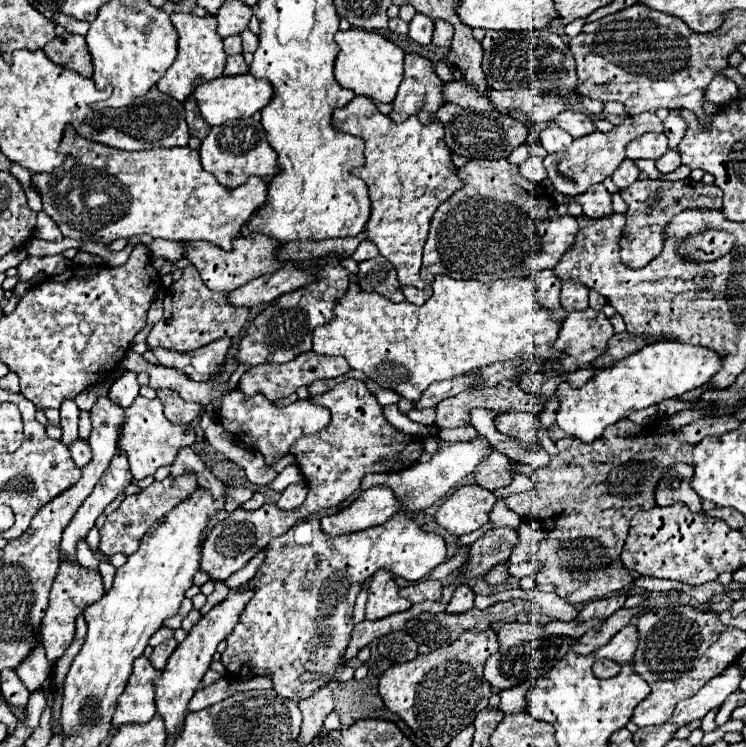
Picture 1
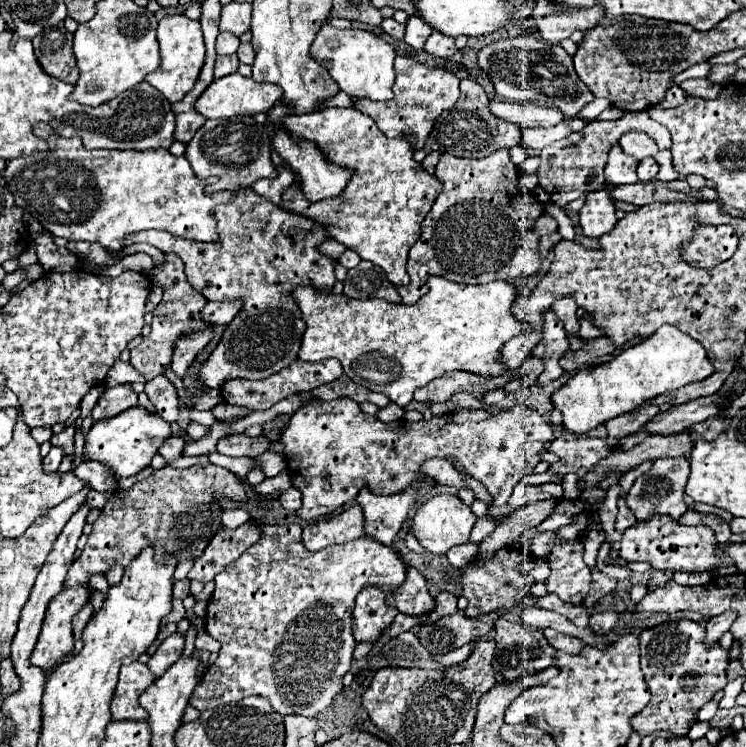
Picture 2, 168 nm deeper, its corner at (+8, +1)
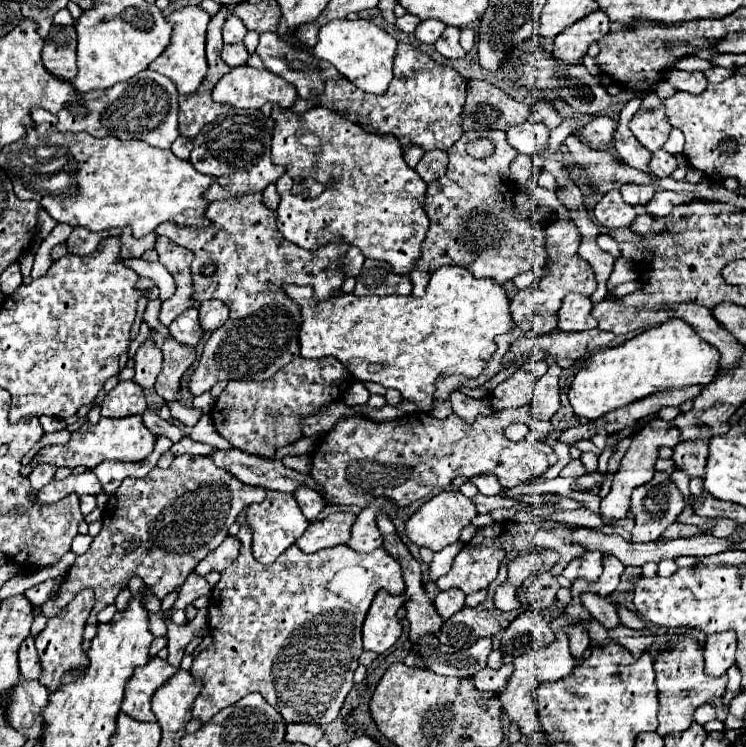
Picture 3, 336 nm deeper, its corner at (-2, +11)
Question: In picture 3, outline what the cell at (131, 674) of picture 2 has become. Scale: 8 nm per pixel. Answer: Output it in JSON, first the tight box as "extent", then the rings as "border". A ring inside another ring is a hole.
{"extent":[121,657,177,723],"border":[[[159,657],[149,659],[147,665],[135,669],[131,681],[127,683],[121,711],[127,713],[129,717],[135,717],[137,721],[145,721],[145,723],[155,721],[155,715],[151,711],[151,697],[175,673],[177,667],[169,665],[165,659]]]}

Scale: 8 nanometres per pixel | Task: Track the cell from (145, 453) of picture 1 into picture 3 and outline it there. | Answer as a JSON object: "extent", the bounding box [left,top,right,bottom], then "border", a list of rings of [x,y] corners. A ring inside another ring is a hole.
{"extent":[31,415,155,469],"border":[[[141,415],[139,417],[127,417],[127,421],[107,421],[101,417],[97,425],[83,423],[77,431],[71,433],[71,441],[67,445],[51,445],[41,449],[33,455],[31,465],[37,467],[41,463],[49,463],[55,467],[87,467],[95,469],[99,463],[113,459],[113,461],[143,461],[155,445],[155,435],[143,425]]]}

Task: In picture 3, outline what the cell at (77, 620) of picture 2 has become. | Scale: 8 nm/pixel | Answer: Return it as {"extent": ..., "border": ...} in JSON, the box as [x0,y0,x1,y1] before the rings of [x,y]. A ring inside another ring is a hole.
{"extent":[39,455,265,641],"border":[[[201,455],[175,457],[171,467],[155,467],[143,479],[127,477],[107,501],[101,533],[93,539],[89,551],[69,567],[57,597],[39,607],[41,613],[51,619],[75,593],[93,589],[97,603],[85,625],[85,639],[91,641],[97,635],[97,613],[111,605],[133,577],[141,577],[157,599],[173,593],[197,563],[221,545],[237,515],[253,501],[263,501],[265,493],[265,489],[243,485],[231,473],[215,467],[211,457]]]}

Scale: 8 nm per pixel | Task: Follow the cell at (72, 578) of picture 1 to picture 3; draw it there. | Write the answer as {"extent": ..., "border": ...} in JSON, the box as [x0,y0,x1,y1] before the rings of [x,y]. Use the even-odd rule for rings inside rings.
{"extent":[35,589,95,693],"border":[[[91,589],[79,591],[73,597],[73,601],[65,609],[61,609],[61,613],[57,617],[47,621],[47,627],[35,639],[39,657],[41,657],[41,667],[43,667],[43,673],[41,673],[39,681],[51,693],[61,687],[61,679],[63,679],[65,673],[69,673],[71,669],[73,671],[83,671],[89,665],[89,659],[87,659],[85,651],[81,649],[81,643],[83,643],[83,629],[85,629],[85,623],[87,623],[87,617],[89,617],[93,605],[95,605],[95,597],[93,597]]]}

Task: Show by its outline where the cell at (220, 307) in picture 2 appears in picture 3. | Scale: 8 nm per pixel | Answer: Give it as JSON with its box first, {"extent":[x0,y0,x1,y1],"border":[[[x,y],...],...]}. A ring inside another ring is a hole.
{"extent":[199,301,229,333],"border":[[[205,301],[199,307],[199,323],[201,323],[203,333],[211,333],[223,327],[227,317],[229,317],[229,309],[221,301]]]}

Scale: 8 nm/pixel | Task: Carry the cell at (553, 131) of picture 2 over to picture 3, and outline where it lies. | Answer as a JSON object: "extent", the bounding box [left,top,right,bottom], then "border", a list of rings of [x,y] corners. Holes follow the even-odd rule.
{"extent":[507,121,549,155],"border":[[[529,121],[515,125],[507,131],[507,143],[513,145],[519,153],[527,153],[527,155],[535,155],[543,147],[547,147],[547,137],[549,137],[549,129],[545,125],[529,123]]]}

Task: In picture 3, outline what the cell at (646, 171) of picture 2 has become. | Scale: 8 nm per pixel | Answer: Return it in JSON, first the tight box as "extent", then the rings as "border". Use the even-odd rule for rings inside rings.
{"extent":[649,149,677,177],"border":[[[665,149],[653,151],[649,161],[649,173],[653,177],[671,177],[671,173],[677,169],[677,159],[669,155]]]}

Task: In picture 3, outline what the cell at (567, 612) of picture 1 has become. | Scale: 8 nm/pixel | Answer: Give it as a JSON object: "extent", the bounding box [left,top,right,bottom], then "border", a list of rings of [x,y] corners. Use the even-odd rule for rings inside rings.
{"extent":[583,593,619,629],"border":[[[593,593],[583,595],[583,605],[587,605],[587,611],[591,611],[593,619],[599,621],[605,629],[615,629],[619,625],[619,615],[617,615],[617,605],[609,599],[595,597]]]}

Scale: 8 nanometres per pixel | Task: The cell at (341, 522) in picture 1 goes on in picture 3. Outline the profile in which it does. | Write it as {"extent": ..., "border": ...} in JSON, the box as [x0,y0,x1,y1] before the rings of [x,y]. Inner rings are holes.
{"extent":[295,513,355,553],"border":[[[331,513],[321,521],[309,523],[307,533],[303,533],[303,537],[295,541],[295,545],[303,553],[315,553],[319,549],[345,545],[353,521],[355,521],[353,513]]]}

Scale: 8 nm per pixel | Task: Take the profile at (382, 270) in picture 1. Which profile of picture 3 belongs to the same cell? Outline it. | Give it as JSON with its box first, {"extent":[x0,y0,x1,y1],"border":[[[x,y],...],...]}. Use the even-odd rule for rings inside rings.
{"extent":[355,259,413,295],"border":[[[367,259],[355,277],[355,295],[409,295],[413,285],[407,275],[391,273],[383,263]]]}

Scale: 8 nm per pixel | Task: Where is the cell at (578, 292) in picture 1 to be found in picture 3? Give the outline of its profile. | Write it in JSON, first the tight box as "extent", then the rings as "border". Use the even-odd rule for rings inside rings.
{"extent":[557,293,597,331],"border":[[[569,293],[563,299],[563,305],[557,313],[559,331],[587,331],[587,329],[595,329],[597,321],[591,315],[591,299],[579,293]]]}

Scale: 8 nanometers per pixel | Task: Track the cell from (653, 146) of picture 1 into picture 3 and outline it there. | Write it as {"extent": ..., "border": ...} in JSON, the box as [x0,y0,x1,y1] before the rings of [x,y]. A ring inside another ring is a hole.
{"extent":[629,93,671,151],"border":[[[655,93],[647,95],[641,101],[641,107],[629,121],[629,129],[633,131],[637,141],[643,143],[649,151],[657,151],[665,145],[671,133],[671,125],[665,117],[665,107]]]}

